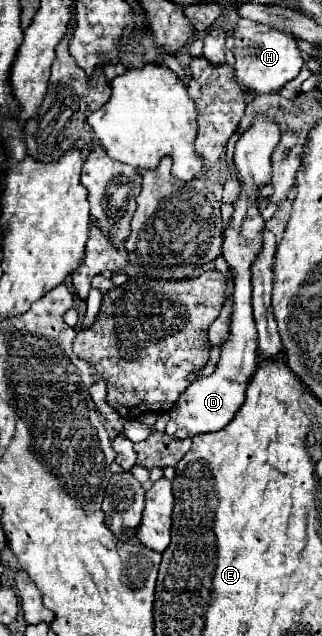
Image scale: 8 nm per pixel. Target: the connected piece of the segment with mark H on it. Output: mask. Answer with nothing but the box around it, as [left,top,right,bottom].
[233,18,303,96]

